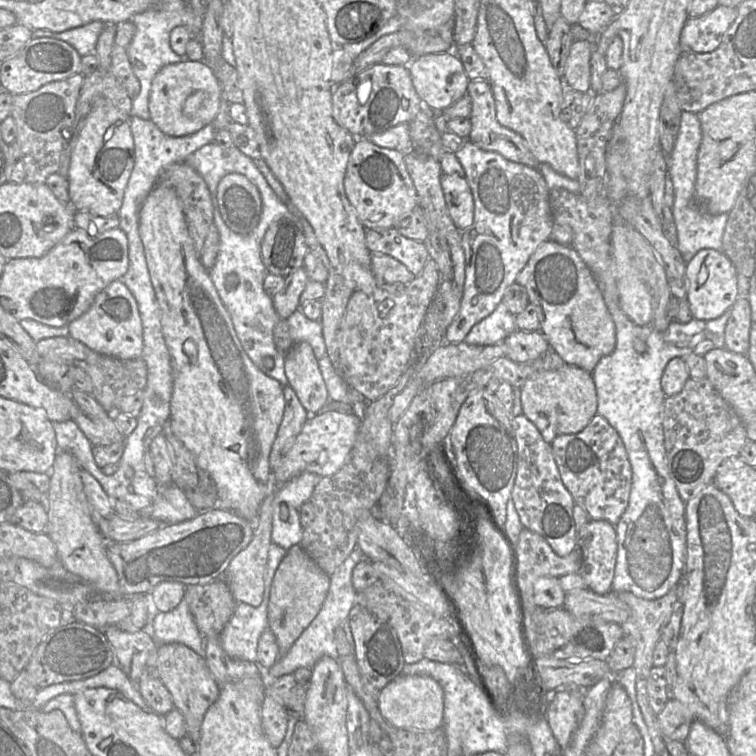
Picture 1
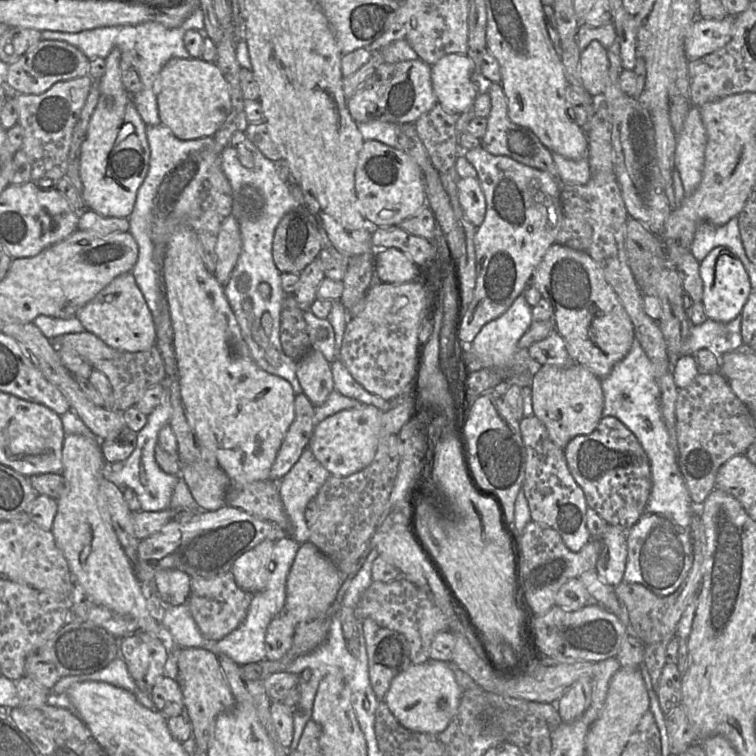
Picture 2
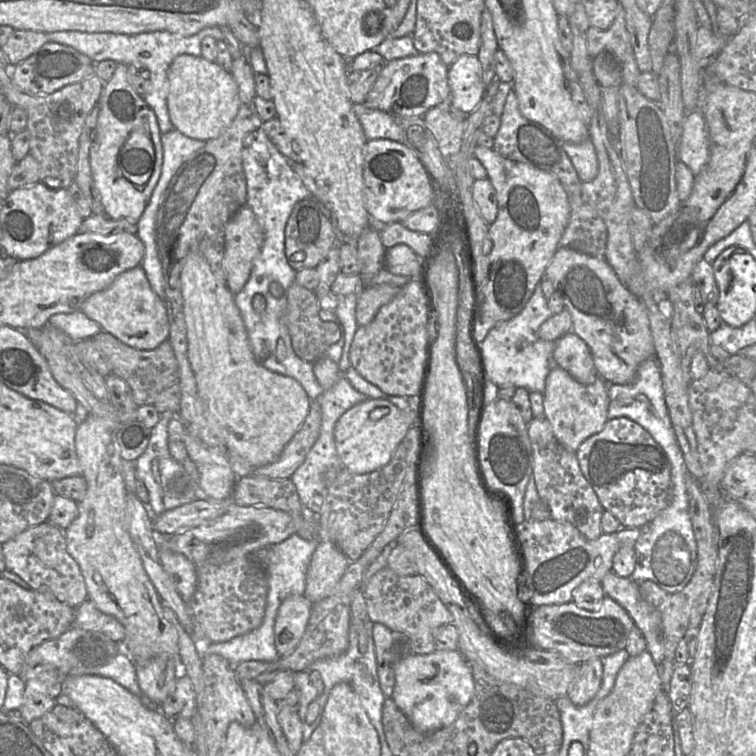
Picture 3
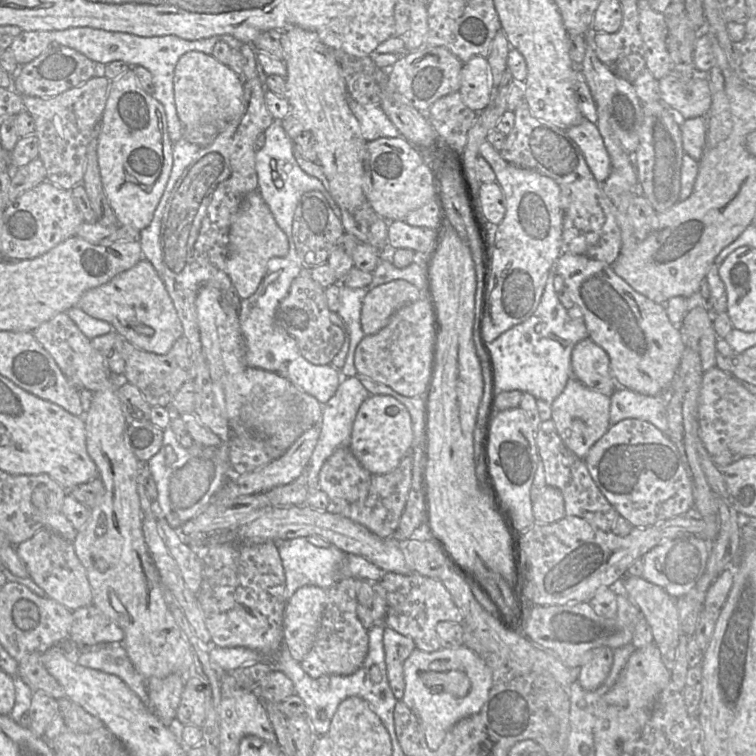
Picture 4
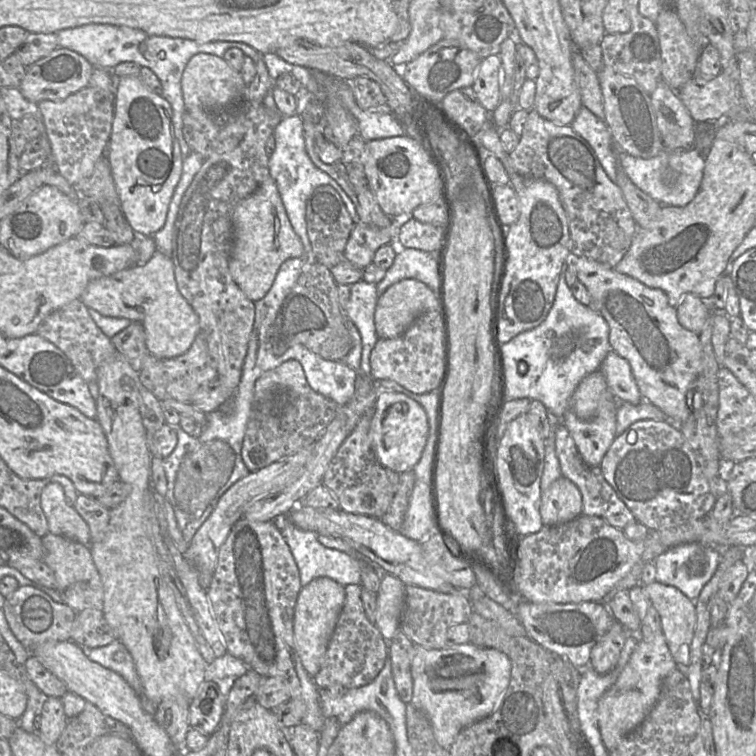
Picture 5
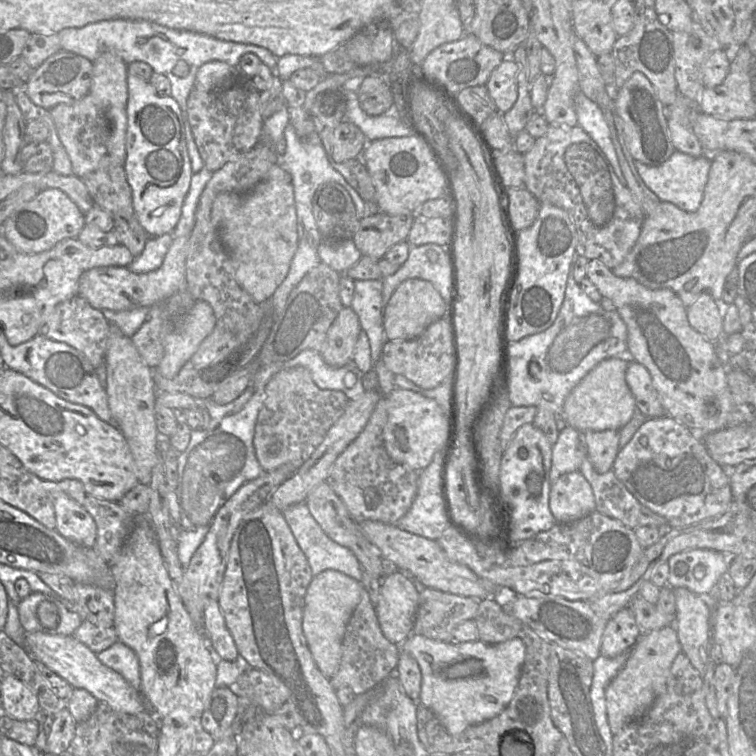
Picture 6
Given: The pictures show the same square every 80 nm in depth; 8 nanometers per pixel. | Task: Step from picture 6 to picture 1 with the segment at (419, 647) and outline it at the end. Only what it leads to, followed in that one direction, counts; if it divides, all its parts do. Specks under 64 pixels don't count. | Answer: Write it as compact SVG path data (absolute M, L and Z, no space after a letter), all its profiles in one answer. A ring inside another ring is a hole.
M399 675L378 693L377 704L381 715L398 728L415 732L443 729L444 691L429 676Z

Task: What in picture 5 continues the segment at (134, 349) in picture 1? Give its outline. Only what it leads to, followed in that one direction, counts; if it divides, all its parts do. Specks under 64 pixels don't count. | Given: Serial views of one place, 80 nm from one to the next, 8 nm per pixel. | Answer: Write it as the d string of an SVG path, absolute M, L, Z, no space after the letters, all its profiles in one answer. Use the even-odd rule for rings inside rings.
M160 252L143 265L133 265L91 280L80 299L89 310L101 315L140 323L144 328L146 348L157 358L173 358L185 353L201 330L197 313L177 288L171 258Z

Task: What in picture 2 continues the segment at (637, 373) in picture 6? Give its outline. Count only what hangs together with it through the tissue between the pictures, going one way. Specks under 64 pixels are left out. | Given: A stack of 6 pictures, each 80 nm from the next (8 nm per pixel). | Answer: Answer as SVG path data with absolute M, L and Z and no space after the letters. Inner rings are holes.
M557 332L533 343L527 349L529 355L542 366L568 366L574 363L567 352L564 339Z

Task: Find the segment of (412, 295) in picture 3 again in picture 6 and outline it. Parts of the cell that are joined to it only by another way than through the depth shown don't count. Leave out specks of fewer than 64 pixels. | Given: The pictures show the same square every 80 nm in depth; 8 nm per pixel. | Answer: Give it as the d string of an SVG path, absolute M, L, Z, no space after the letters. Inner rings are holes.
M446 317L430 324L418 337L411 340L388 340L384 342L380 361L395 376L402 375L423 389L432 389L439 386L457 367L457 342L456 335Z

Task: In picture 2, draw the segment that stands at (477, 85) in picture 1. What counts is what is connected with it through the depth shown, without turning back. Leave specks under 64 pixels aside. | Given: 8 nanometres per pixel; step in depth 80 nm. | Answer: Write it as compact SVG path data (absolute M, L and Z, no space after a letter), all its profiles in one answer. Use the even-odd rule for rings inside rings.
M493 83L487 92L490 96L491 107L487 116L487 129L481 138L481 148L493 155L507 156L524 165L537 168L557 178L557 168L553 160L553 153L543 145L540 139L530 129L511 121L508 116L507 98L500 83Z

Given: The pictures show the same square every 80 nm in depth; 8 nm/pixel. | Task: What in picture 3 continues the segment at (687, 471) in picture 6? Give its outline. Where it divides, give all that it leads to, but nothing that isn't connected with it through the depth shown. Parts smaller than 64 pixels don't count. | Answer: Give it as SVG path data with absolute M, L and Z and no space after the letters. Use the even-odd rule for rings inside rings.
M624 417L608 420L601 432L589 437L580 445L576 451L576 456L584 477L595 491L603 509L615 516L624 528L643 528L669 506L672 490L671 463L664 449L653 439L650 433L638 423Z

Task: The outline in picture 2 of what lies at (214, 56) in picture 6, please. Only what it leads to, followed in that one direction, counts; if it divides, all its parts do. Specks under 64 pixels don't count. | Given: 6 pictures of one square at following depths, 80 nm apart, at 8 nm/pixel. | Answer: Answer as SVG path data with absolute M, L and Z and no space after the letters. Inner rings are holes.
M199 8L191 13L177 28L167 28L157 22L145 22L137 25L94 28L80 32L43 30L40 31L40 36L43 40L67 42L79 49L90 60L106 58L113 49L119 49L123 56L128 57L142 83L142 89L137 94L132 95L137 112L146 125L160 125L157 107L159 74L169 60L191 58L183 42L183 36L187 30L204 31L204 16Z

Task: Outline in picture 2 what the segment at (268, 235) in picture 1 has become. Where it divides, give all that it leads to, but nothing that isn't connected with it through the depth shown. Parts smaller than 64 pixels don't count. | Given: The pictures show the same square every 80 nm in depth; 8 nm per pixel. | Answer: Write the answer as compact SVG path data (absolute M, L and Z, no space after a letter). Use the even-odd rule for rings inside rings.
M300 204L282 217L278 223L272 242L272 256L276 268L281 273L300 273L317 259L328 243L318 215L306 205Z

